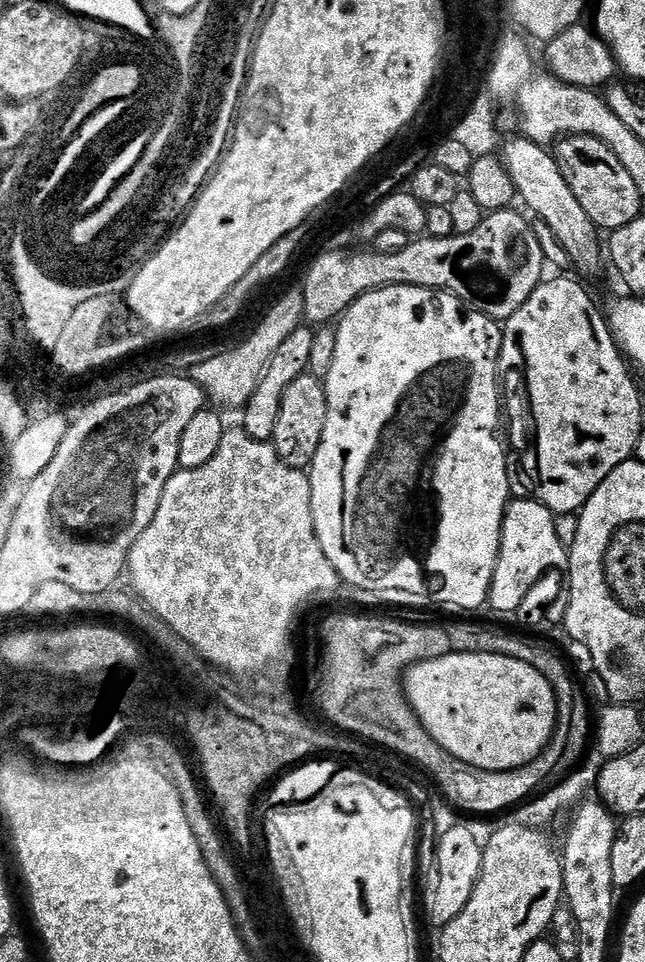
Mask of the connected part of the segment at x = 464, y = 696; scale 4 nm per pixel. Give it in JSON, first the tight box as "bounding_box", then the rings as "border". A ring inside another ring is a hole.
{"bounding_box":[402,651,557,772],"border":[[[451,651],[447,656],[432,661],[413,663],[403,677],[402,692],[416,718],[438,747],[482,770],[505,772],[526,766],[544,751],[556,728],[557,702],[552,683],[534,670],[534,666],[510,657]]]}

